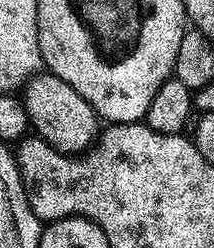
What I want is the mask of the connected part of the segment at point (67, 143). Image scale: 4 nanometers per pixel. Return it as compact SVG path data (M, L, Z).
M40 72L31 75L22 87L21 101L30 129L59 154L84 153L101 129L101 119L95 109L56 74Z

